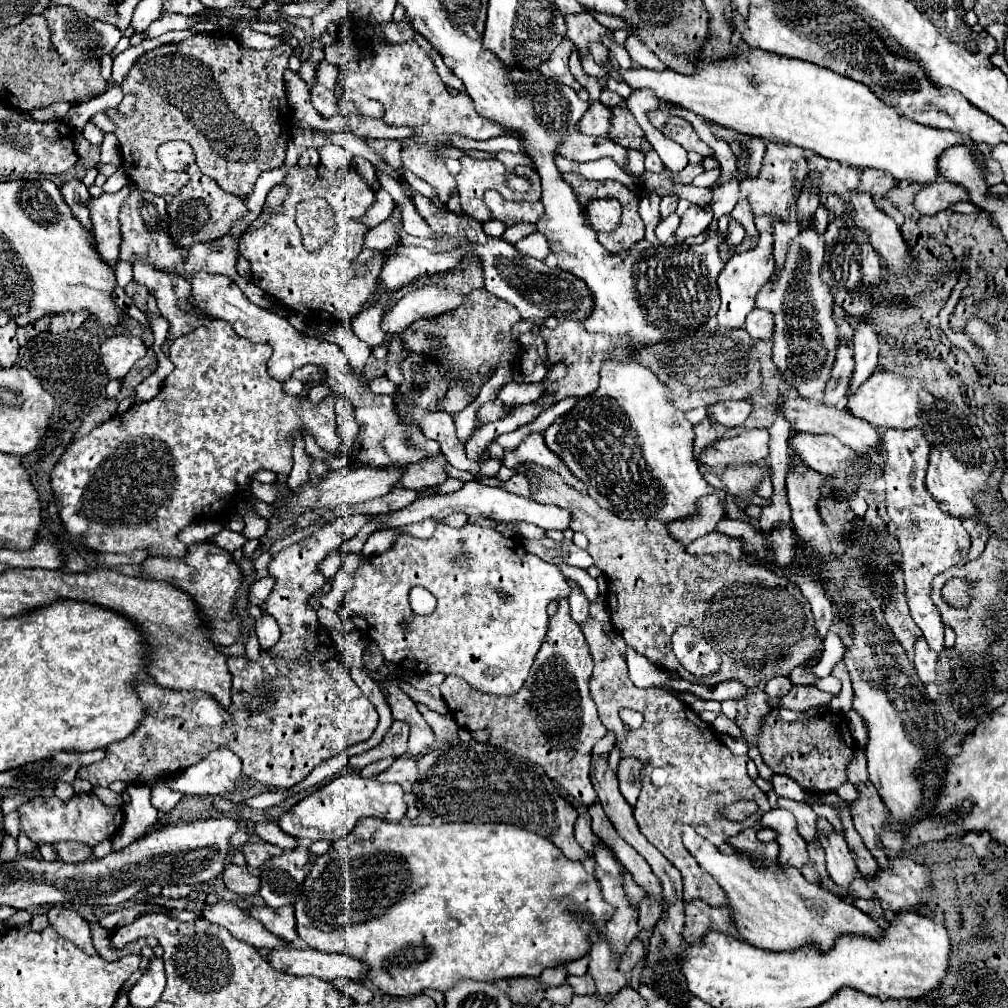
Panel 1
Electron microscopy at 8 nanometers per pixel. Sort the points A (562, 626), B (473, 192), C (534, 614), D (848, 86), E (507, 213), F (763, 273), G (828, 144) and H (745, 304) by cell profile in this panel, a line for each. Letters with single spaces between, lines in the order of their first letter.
A
B
C
D G
E
F H

